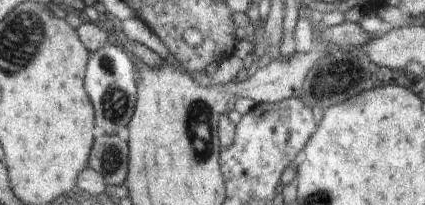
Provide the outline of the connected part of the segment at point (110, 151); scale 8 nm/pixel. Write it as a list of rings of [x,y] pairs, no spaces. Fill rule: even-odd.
[[[101,135],[94,139],[87,165],[101,174],[105,185],[121,185],[128,172],[128,145],[117,135]]]

